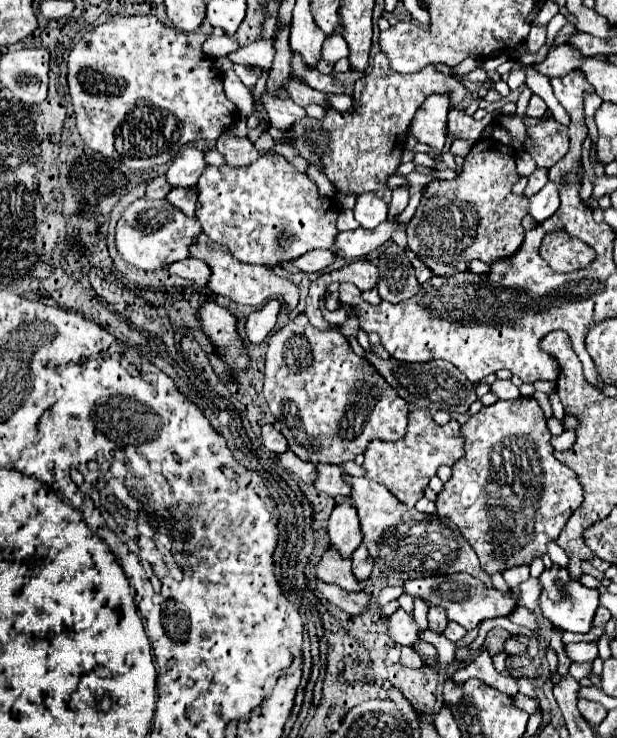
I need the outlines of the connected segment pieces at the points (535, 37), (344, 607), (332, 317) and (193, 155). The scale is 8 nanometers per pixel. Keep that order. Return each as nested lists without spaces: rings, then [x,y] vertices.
[[[531,27],[531,33],[529,33],[527,41],[525,41],[527,53],[539,53],[539,49],[545,47],[545,33],[547,31],[541,29],[541,27]]]
[[[317,581],[317,589],[321,591],[321,595],[325,595],[325,599],[333,605],[337,605],[341,611],[349,613],[349,615],[357,615],[363,613],[369,605],[369,595],[365,591],[357,591],[357,593],[349,593],[339,589],[337,585],[329,585],[323,581]]]
[[[320,299],[320,309],[324,319],[331,324],[341,325],[347,320],[348,316],[344,308],[342,312],[329,312],[326,309],[326,307],[321,307],[321,299]]]
[[[187,147],[179,153],[179,157],[171,163],[169,171],[165,173],[167,183],[171,187],[193,187],[205,167],[203,151],[195,147]]]

